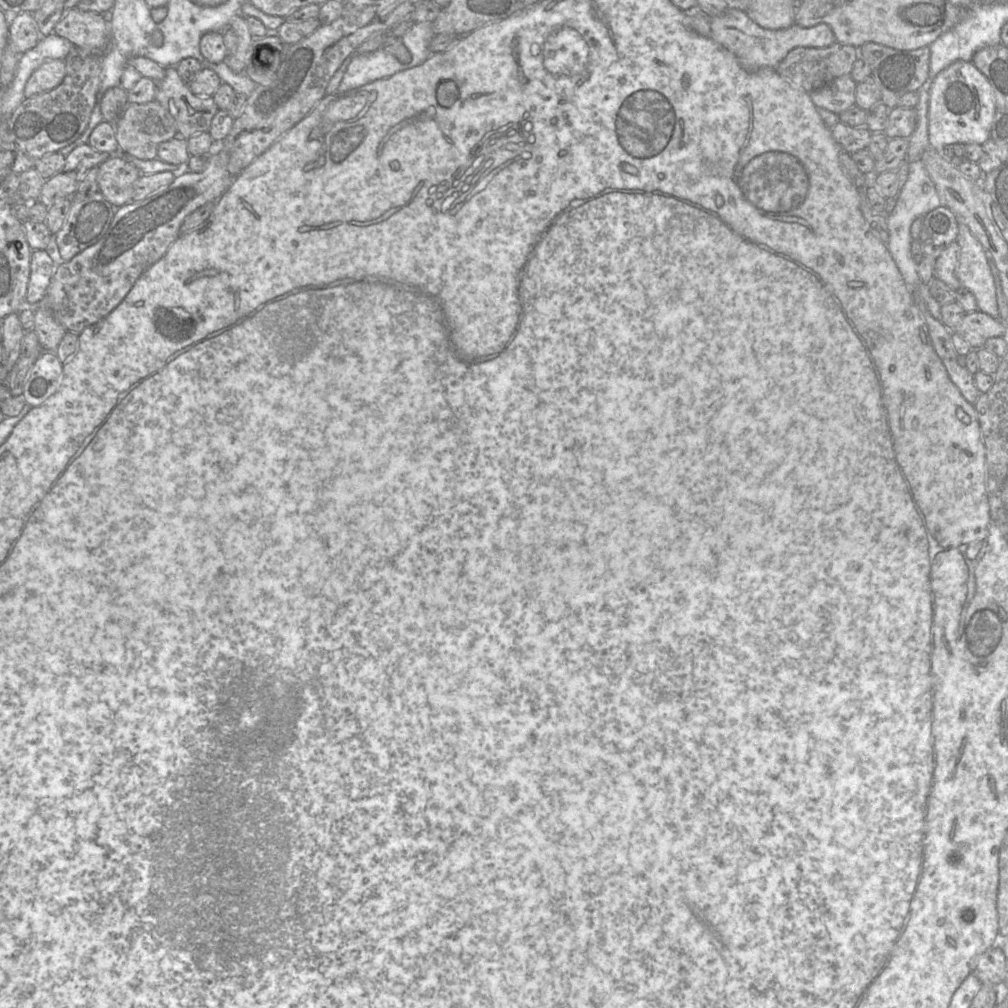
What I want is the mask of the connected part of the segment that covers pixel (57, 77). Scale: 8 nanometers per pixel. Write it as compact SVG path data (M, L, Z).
M53 59L43 63L29 77L24 88L24 97L48 92L59 86L66 75L64 60Z

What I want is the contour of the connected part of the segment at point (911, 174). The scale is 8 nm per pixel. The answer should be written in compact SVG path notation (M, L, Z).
M918 160L909 164L906 183L902 188L896 206L887 216L887 225L889 229L889 239L887 241L888 250L908 287L912 291L919 292L928 311L934 318L939 320L941 320L941 305L930 294L928 284L922 282L917 271L918 263L916 263L912 258L911 244L913 239L910 234L910 228L915 219L924 217L928 212L940 205L940 198L935 185L927 172L925 164L923 161Z

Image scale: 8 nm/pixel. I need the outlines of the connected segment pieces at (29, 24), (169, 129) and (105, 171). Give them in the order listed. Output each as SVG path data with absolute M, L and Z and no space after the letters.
M23 12L10 16L8 46L18 56L35 47L41 38L32 13Z
M156 100L145 104L129 103L114 126L119 152L130 154L140 160L158 158L158 146L178 136L173 117Z
M111 155L98 166L99 191L116 208L132 201L134 182L144 175L120 155Z

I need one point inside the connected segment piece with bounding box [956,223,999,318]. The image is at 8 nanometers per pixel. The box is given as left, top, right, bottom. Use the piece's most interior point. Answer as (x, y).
(973, 271)

